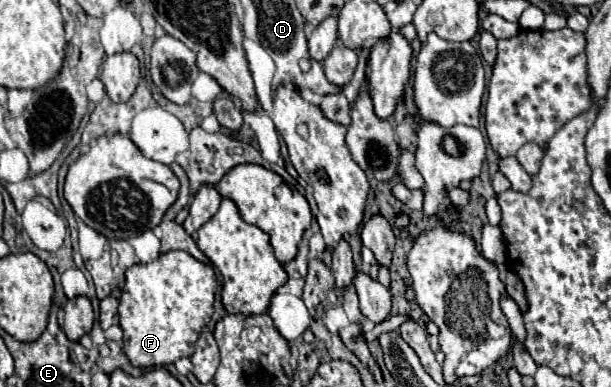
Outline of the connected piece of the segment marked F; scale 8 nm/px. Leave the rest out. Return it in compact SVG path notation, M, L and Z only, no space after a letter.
M184 251L162 253L146 265L126 271L126 287L120 297L118 317L124 331L124 353L134 367L164 367L180 357L190 357L194 343L212 317L216 293L212 267L198 263Z

